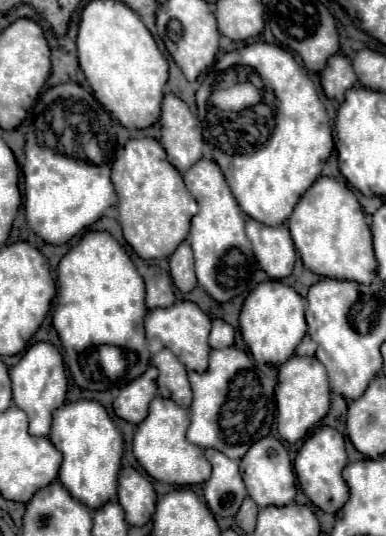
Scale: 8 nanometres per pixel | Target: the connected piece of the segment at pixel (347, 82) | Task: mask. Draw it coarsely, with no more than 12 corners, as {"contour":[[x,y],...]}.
{"contour":[[330,57],[322,71],[326,97],[342,103],[356,83],[350,59]]}

